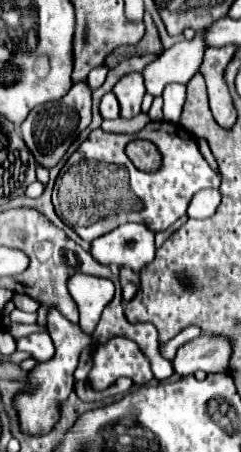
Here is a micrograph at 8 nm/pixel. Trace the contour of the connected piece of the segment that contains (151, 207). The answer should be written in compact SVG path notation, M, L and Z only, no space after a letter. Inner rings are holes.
M165 120L149 122L143 130L139 130L139 134L109 134L101 128L93 130L77 148L73 162L77 162L79 192L73 194L73 202L69 202L69 198L67 202L59 202L57 214L71 230L75 230L87 242L115 230L125 222L141 222L153 232L163 232L187 212L191 198L199 190L219 188L221 182L215 170L199 152L193 134L183 130L179 124L171 124ZM137 136L157 144L163 154L161 172L143 174L131 164L125 154L125 146L131 138Z

